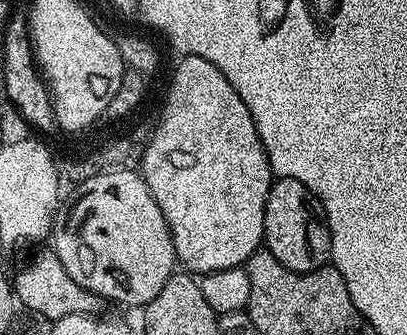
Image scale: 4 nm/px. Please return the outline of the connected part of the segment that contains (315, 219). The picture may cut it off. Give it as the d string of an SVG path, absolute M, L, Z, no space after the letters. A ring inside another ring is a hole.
M276 178L269 189L269 197L265 201L265 221L263 222L263 243L266 250L281 261L290 271L316 271L318 267L328 266L331 257L331 234L327 218L323 212L323 206L319 203L319 198L301 181L296 179Z

